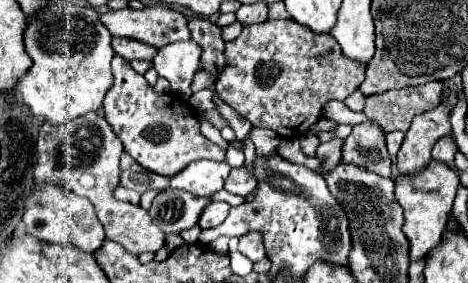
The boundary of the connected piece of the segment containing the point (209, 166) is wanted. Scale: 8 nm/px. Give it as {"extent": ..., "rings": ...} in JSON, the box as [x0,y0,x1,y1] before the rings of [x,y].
{"extent":[170,161,230,195],"rings":[[[194,161],[190,167],[182,169],[182,173],[170,177],[170,187],[186,189],[194,195],[212,195],[222,189],[228,173],[230,167],[224,161]]]}

